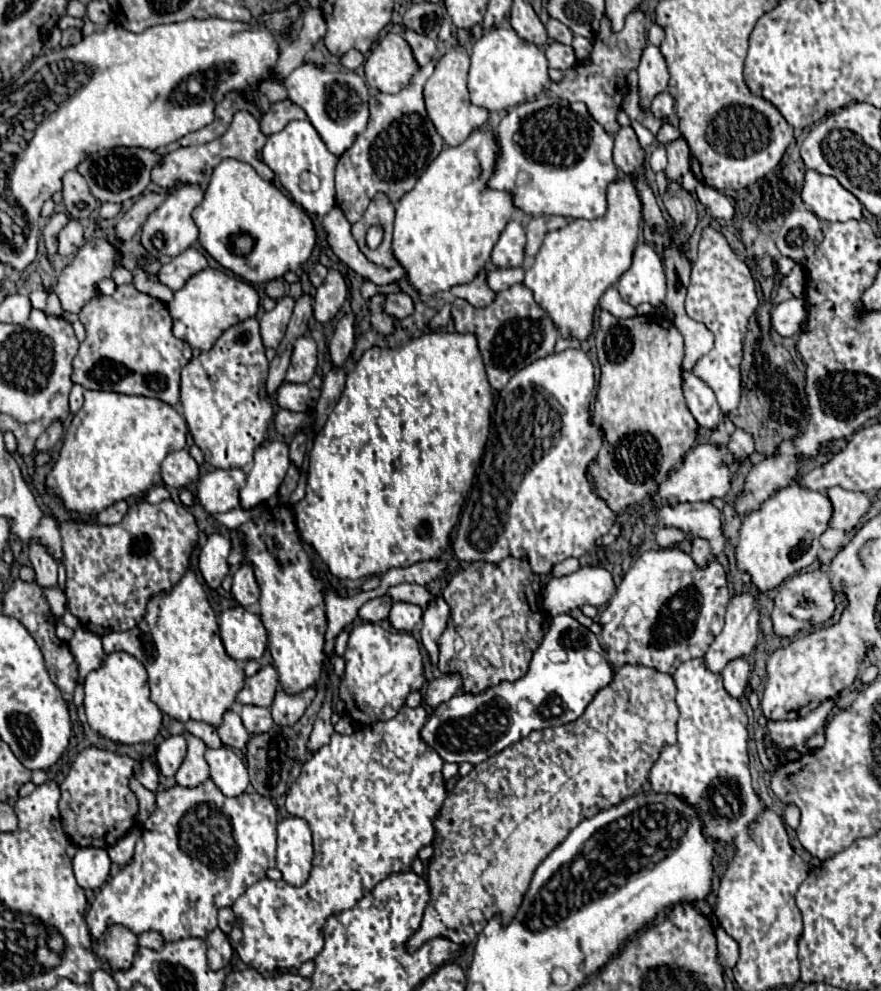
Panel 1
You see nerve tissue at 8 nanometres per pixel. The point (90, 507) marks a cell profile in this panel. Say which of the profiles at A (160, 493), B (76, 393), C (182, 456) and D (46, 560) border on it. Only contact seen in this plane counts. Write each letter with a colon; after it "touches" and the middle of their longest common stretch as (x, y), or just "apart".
A: touches (150, 487)
B: touches (82, 403)
C: touches (164, 459)
D: apart

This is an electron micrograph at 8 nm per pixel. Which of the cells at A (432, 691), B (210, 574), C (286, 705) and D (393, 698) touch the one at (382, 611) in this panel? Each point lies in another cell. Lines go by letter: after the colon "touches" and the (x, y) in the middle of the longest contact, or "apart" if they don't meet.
A: apart
B: apart
C: apart
D: touches (370, 621)

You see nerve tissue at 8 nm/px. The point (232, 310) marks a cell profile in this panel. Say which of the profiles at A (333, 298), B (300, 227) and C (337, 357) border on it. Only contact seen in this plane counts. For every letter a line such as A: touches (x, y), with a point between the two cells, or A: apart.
A: apart
B: touches (244, 281)
C: apart

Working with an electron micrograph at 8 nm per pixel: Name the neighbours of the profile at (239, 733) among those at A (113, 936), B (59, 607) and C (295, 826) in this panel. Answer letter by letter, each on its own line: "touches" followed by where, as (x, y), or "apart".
A: apart
B: apart
C: apart

